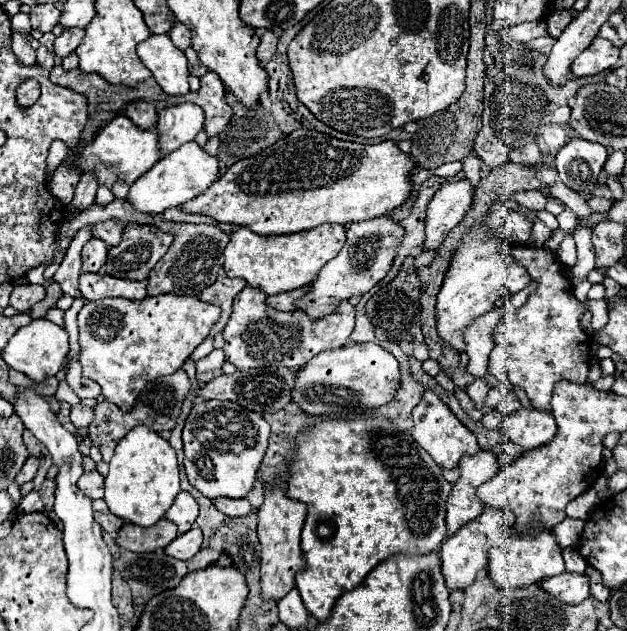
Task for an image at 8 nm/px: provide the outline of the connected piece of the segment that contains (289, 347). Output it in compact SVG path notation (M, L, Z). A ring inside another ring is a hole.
M243 288L233 302L233 314L225 324L225 360L235 364L237 368L269 368L269 366L287 366L287 368L303 368L315 354L331 348L339 348L345 344L355 326L355 310L351 302L343 302L335 314L321 318L319 322L311 322L303 310L279 312L265 306L265 294L261 290Z

